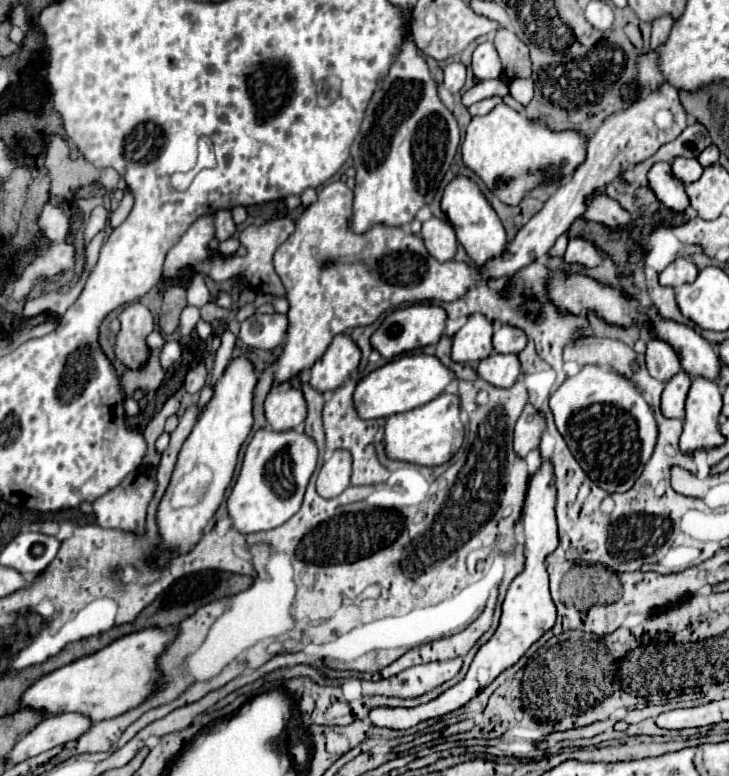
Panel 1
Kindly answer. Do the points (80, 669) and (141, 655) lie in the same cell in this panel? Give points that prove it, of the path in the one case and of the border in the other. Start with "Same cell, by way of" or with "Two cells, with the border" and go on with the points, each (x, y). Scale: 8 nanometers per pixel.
Same cell, by way of (107, 669)

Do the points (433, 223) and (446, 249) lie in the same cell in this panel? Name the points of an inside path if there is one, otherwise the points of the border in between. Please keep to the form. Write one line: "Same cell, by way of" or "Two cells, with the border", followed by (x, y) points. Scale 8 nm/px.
Same cell, by way of (443, 235)

